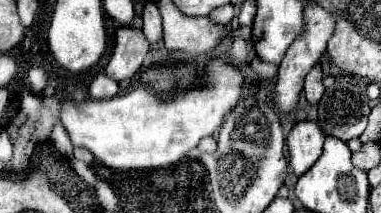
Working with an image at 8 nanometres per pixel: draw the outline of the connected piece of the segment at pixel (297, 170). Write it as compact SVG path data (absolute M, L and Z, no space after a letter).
M299 121L287 135L291 169L299 177L319 159L323 151L325 135L315 121Z

